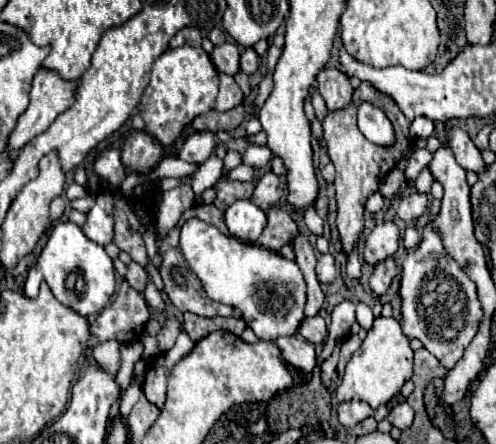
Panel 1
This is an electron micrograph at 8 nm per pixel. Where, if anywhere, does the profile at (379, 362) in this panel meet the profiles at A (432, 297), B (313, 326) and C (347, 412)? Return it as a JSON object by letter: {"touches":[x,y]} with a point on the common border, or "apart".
{"A":{"touches":[402,332]},"B":"apart","C":{"touches":[360,401]}}

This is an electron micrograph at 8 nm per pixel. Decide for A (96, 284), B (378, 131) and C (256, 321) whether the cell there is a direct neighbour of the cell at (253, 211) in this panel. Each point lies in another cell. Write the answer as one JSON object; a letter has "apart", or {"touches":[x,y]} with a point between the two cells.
{"A":"apart","B":"apart","C":{"touches":[242,239]}}

